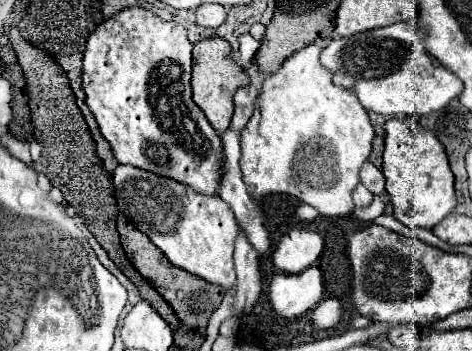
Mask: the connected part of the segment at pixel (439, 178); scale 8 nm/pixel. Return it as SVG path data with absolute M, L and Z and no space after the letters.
M389 119L385 123L383 153L385 191L393 203L393 217L411 229L433 229L455 209L453 173L437 137L411 119Z

